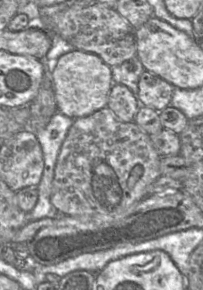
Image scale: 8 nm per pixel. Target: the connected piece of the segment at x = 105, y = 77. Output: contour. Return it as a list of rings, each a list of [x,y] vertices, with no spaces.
[[[81,50],[68,52],[57,60],[52,82],[58,112],[73,119],[106,107],[113,86],[111,67],[99,56]]]

